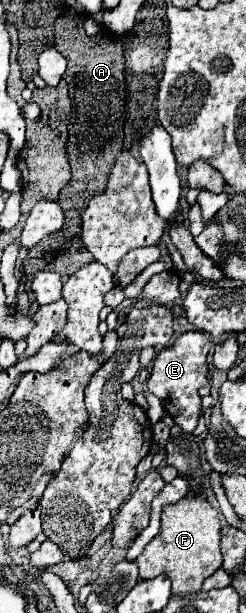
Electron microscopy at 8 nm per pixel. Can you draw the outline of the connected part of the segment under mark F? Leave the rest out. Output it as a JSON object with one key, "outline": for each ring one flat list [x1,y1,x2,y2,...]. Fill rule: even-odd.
{"outline":[[184,497,174,505,162,507,160,533,138,555,140,579,152,579,160,573,172,581,172,593,198,593,204,579,222,567,220,553,220,513,204,497]]}

